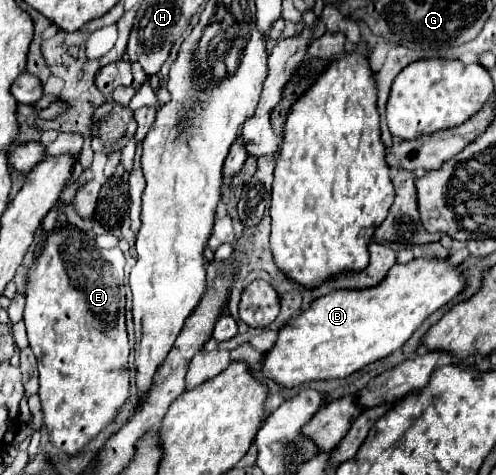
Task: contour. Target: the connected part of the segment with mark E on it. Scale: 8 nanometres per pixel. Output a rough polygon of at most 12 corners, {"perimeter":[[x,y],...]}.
{"perimeter":[[55,229],[25,325],[51,445],[129,401],[125,255]]}

